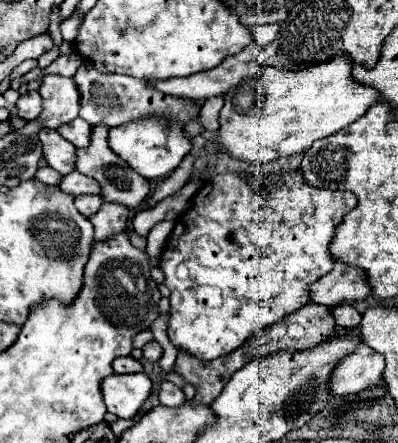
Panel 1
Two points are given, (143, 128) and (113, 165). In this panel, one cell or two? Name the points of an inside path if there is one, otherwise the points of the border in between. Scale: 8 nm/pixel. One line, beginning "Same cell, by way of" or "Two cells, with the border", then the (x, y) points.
Two cells, with the border (109, 129), (108, 147), (111, 147), (116, 155), (124, 159), (136, 173), (139, 173), (144, 179), (149, 181)

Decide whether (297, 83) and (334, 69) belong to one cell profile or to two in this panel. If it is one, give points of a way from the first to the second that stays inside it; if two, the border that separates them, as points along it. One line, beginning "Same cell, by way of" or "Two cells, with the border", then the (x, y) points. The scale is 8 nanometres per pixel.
Same cell, by way of (315, 78)

